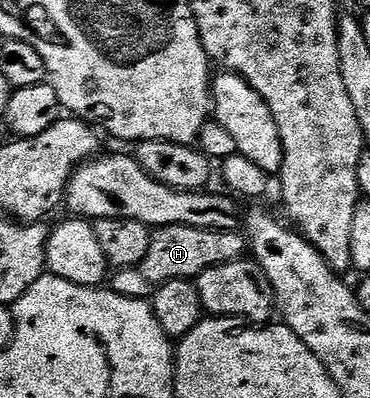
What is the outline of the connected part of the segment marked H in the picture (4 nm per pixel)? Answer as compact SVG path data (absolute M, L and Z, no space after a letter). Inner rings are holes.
M166 226L153 231L150 250L142 262L133 268L113 271L110 276L111 291L119 296L129 296L135 300L148 300L166 282L175 280L195 281L210 266L222 266L226 262L241 259L246 252L246 236L243 231L219 232L213 228L194 226Z

